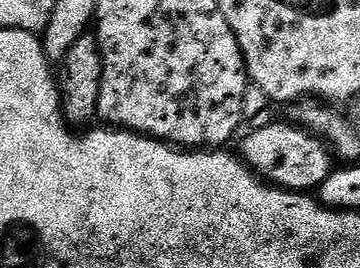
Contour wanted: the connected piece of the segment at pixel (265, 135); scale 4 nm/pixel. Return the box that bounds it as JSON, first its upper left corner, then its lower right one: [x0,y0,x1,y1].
[240,121,335,192]

